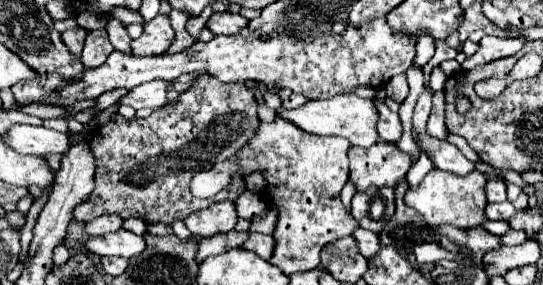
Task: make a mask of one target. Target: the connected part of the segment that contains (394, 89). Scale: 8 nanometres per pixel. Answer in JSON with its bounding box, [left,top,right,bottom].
[385,74,409,102]

